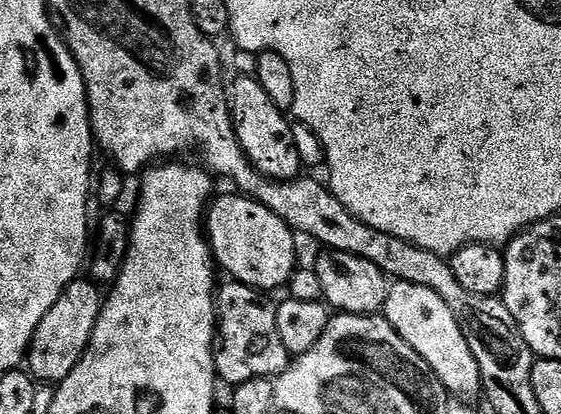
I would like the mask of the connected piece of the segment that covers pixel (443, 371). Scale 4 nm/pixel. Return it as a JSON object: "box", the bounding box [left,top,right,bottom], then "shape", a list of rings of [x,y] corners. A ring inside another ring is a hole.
{"box":[382,280,482,397],"shape":[[[405,280],[393,283],[388,289],[388,301],[384,304],[382,315],[398,330],[400,339],[405,340],[433,368],[453,397],[476,396],[479,392],[481,395],[482,373],[469,333],[462,327],[460,317],[445,302],[442,294]]]}

